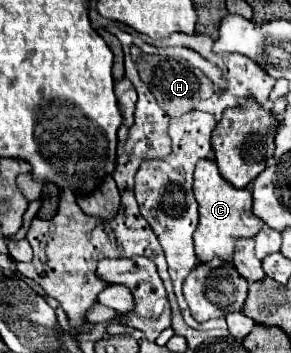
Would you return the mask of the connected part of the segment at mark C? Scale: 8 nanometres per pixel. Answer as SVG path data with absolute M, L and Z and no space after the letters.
M214 159L198 161L194 171L194 195L198 201L198 213L200 213L194 245L196 245L196 255L202 263L212 261L214 255L222 257L224 261L230 261L234 251L234 241L238 237L254 237L264 227L264 221L252 213L252 191L246 187L236 189L232 183L228 183L220 175Z

